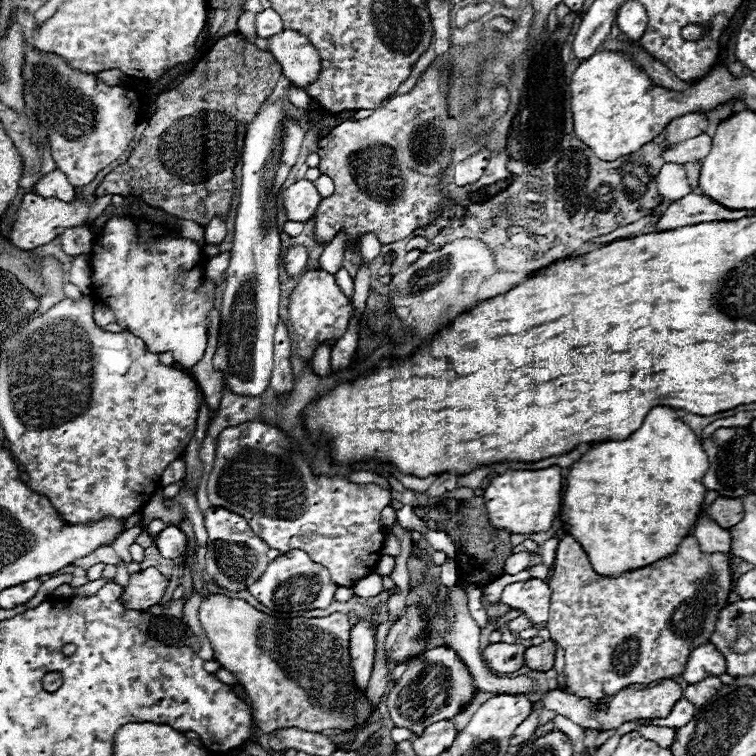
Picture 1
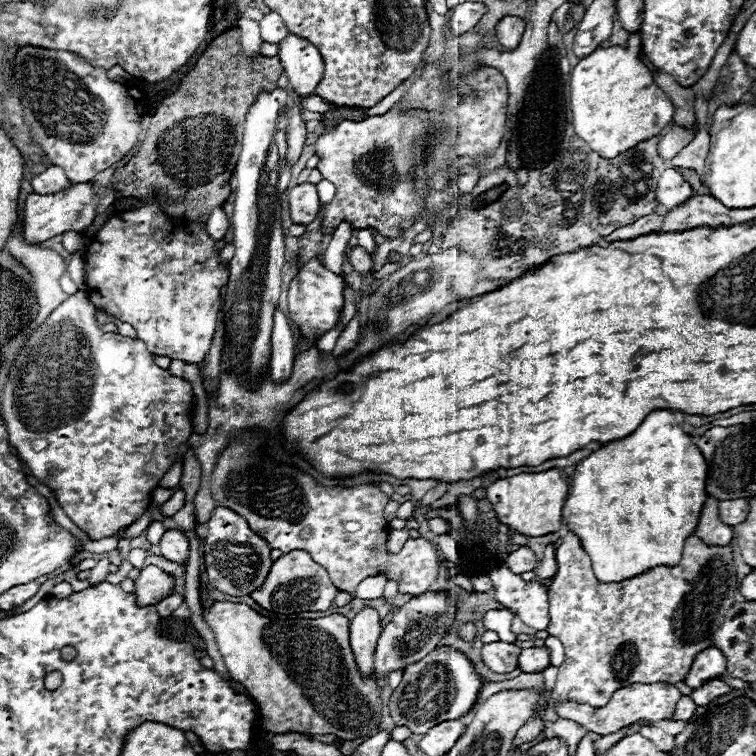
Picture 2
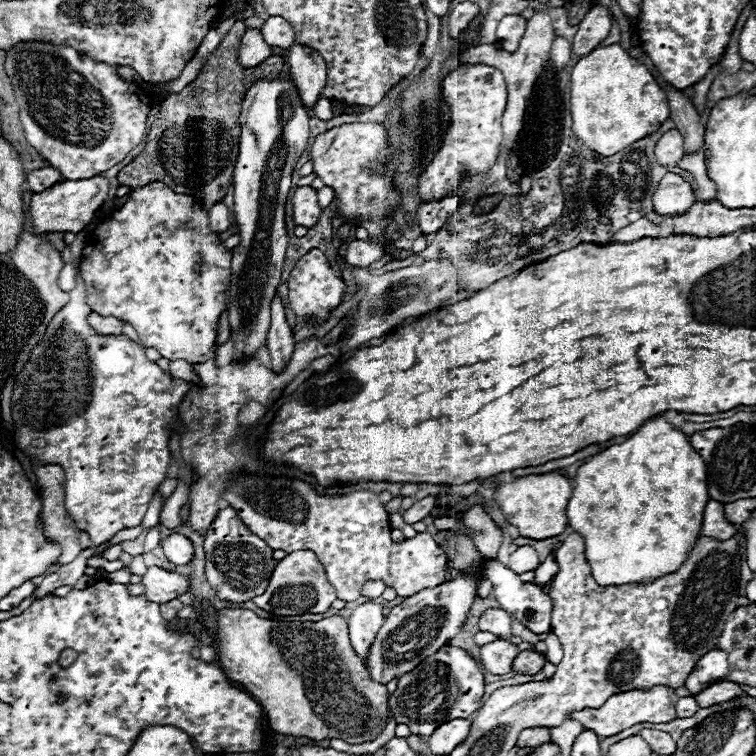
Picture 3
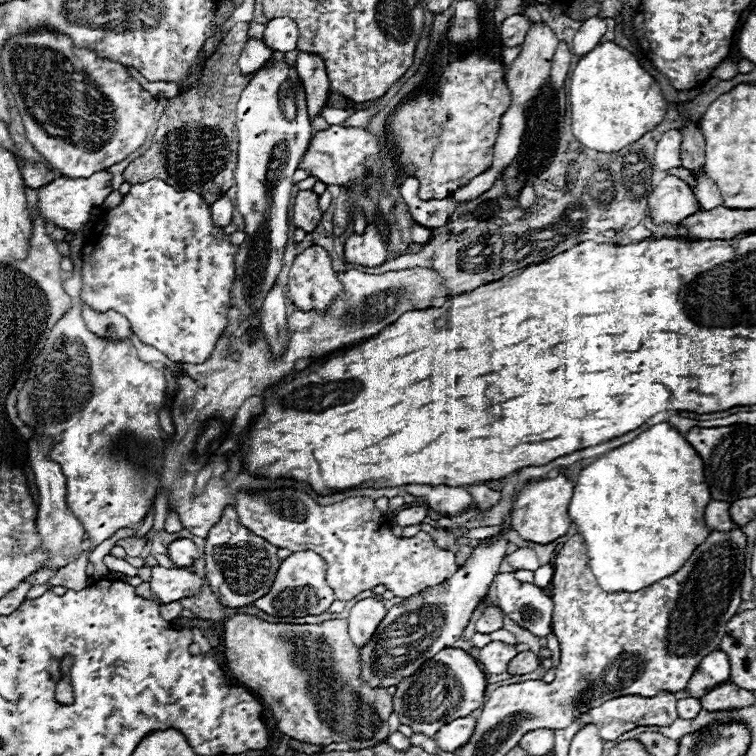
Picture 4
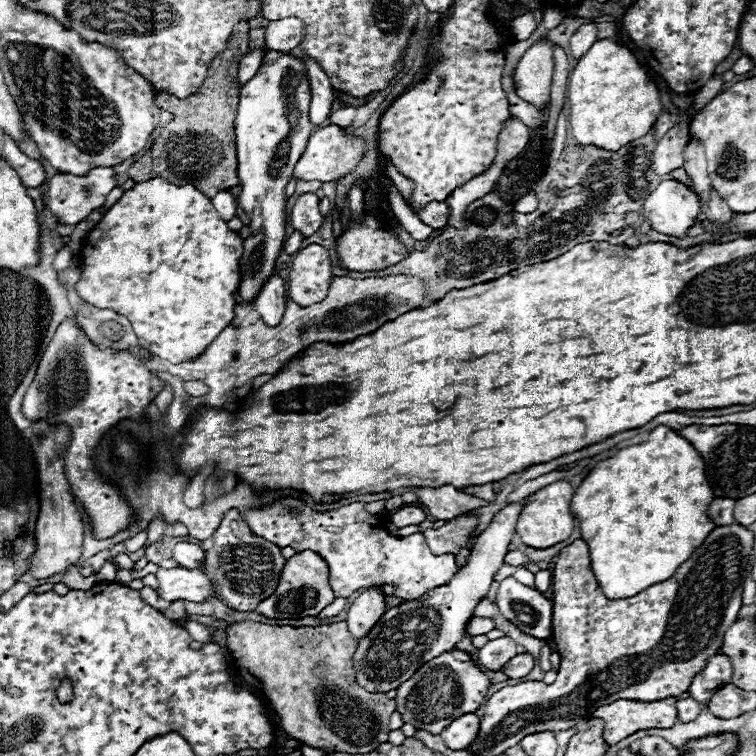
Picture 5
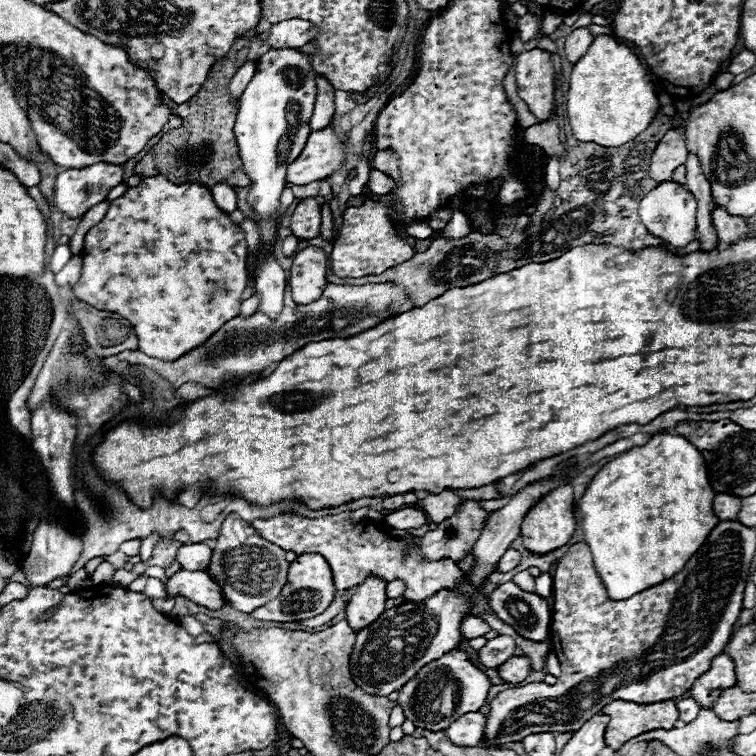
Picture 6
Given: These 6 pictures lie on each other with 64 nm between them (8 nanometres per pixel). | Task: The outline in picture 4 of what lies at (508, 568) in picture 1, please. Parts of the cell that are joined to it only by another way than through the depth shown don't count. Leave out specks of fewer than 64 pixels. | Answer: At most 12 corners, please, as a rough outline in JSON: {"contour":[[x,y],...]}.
{"contour":[[518,548],[506,556],[516,570],[540,568],[538,558],[530,548]]}

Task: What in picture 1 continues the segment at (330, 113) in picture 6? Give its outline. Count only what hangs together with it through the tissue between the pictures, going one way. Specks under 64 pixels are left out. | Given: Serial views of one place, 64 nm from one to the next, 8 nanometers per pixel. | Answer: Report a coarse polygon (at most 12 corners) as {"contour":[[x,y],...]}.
{"contour":[[300,32],[268,38],[282,74],[298,88],[314,82],[320,54]]}

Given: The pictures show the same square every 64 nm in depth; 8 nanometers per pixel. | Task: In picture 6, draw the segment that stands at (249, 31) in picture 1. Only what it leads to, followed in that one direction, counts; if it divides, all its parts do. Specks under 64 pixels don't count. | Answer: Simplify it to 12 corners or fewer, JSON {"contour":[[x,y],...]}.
{"contour":[[244,62],[230,82],[232,102],[248,86],[256,72],[256,62]]}

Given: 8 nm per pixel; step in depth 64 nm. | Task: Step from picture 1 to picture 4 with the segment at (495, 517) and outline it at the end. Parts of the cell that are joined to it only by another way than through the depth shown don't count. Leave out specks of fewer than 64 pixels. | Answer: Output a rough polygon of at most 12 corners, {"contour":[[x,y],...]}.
{"contour":[[564,476],[522,486],[512,528],[550,544],[572,526],[572,482]]}

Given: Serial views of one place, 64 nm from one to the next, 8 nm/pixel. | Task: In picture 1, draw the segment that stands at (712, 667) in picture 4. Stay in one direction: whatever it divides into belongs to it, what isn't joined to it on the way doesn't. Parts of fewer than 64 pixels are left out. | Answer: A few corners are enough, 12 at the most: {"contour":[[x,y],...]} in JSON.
{"contour":[[714,644],[690,654],[682,678],[688,684],[726,672]]}

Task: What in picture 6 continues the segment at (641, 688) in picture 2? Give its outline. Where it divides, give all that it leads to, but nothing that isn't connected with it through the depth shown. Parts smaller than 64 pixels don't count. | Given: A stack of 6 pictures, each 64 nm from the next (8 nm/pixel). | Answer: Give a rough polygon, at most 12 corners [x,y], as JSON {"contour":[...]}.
{"contour":[[674,700],[602,708],[610,716],[606,746],[620,750],[648,730],[670,730],[678,720]]}

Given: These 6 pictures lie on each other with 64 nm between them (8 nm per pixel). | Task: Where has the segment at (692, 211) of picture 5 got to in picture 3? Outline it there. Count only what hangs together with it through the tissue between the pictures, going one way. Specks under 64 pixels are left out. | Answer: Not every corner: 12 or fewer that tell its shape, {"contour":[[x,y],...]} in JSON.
{"contour":[[668,172],[652,194],[658,216],[680,216],[694,190]]}

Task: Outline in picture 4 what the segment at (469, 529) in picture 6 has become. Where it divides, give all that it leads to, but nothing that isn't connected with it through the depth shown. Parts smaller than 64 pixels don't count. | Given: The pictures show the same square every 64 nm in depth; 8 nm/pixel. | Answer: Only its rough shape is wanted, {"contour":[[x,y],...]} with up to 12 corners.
{"contour":[[420,524],[424,532],[432,534],[436,548],[450,550],[452,534],[446,528],[432,528]]}

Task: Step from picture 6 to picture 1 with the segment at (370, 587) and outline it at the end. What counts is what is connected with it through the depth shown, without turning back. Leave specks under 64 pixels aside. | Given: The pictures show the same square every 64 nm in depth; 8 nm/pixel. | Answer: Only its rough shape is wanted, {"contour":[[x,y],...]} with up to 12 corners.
{"contour":[[372,618],[352,626],[350,654],[354,678],[366,688],[376,658]]}

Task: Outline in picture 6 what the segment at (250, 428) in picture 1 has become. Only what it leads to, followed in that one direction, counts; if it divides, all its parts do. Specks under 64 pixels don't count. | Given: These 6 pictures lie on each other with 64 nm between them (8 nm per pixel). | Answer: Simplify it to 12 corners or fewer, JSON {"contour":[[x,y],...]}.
{"contour":[[280,514],[256,532],[294,554],[322,554],[334,586],[402,578],[422,602],[464,580],[452,560],[424,562],[368,518]]}

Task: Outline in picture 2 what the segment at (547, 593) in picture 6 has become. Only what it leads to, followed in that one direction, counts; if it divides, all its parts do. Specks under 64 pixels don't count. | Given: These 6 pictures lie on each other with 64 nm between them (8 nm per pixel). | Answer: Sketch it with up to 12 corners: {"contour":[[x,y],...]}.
{"contour":[[548,544],[536,568],[538,580],[548,580],[556,574],[554,544]]}

